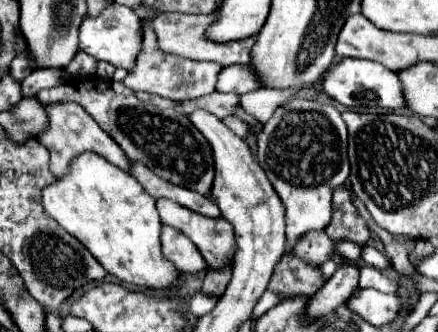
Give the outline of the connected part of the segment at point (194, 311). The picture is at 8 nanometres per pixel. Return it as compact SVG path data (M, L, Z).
M198 292L188 302L188 314L192 314L192 316L204 316L204 314L208 314L218 304L218 300L220 300L220 296Z

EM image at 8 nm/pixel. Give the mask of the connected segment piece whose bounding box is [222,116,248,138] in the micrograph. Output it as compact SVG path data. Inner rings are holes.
M228 116L228 118L224 118L222 120L234 134L238 134L240 138L244 138L246 136L246 132L248 132L248 124L246 122L242 122L240 118L236 118L236 116Z

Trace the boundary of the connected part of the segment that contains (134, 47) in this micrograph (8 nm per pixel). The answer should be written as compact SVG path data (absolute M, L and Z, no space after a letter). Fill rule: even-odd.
M108 4L98 16L84 16L80 28L78 28L78 48L86 54L94 56L96 60L112 62L114 66L122 66L126 70L132 70L132 64L136 62L136 56L140 54L140 20L136 12L122 4Z

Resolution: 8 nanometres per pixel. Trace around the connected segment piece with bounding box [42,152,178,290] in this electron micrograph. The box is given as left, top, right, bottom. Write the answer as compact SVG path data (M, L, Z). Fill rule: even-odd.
M94 152L78 154L64 176L42 188L42 206L118 280L164 290L176 286L178 270L160 252L162 224L156 202L132 174L108 164L102 156Z

